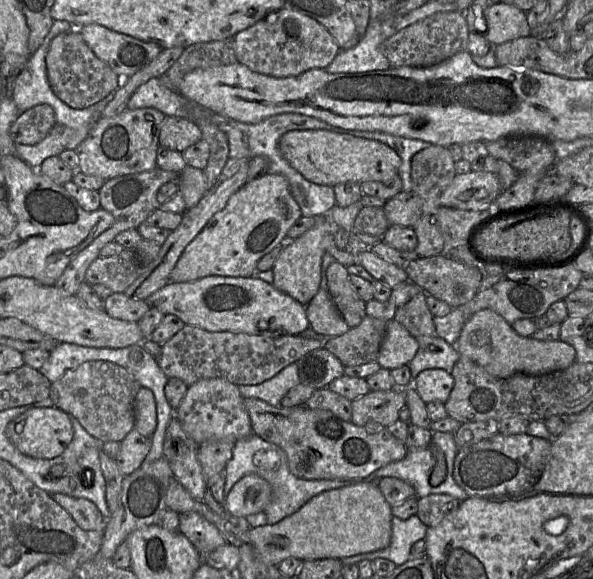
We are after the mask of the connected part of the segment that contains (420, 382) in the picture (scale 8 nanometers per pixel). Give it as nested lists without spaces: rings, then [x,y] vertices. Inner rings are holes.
[[[425,369],[413,380],[413,386],[424,403],[445,403],[453,389],[454,378],[443,369]]]

